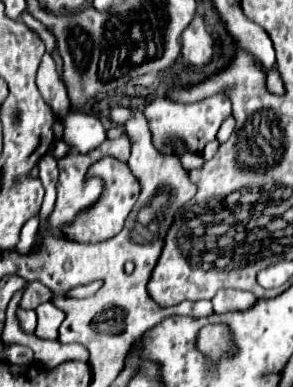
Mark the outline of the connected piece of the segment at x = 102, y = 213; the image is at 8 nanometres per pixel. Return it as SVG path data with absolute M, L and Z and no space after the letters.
M101 157L99 161L95 161L89 167L87 177L95 177L95 171L97 177L101 177L105 181L105 191L103 191L101 199L91 209L81 213L71 225L65 227L67 239L81 241L81 243L97 243L97 241L115 237L123 229L123 223L139 197L141 185L139 185L137 177L131 173L131 169L127 167L127 163L121 163L119 159L113 159L113 157Z

